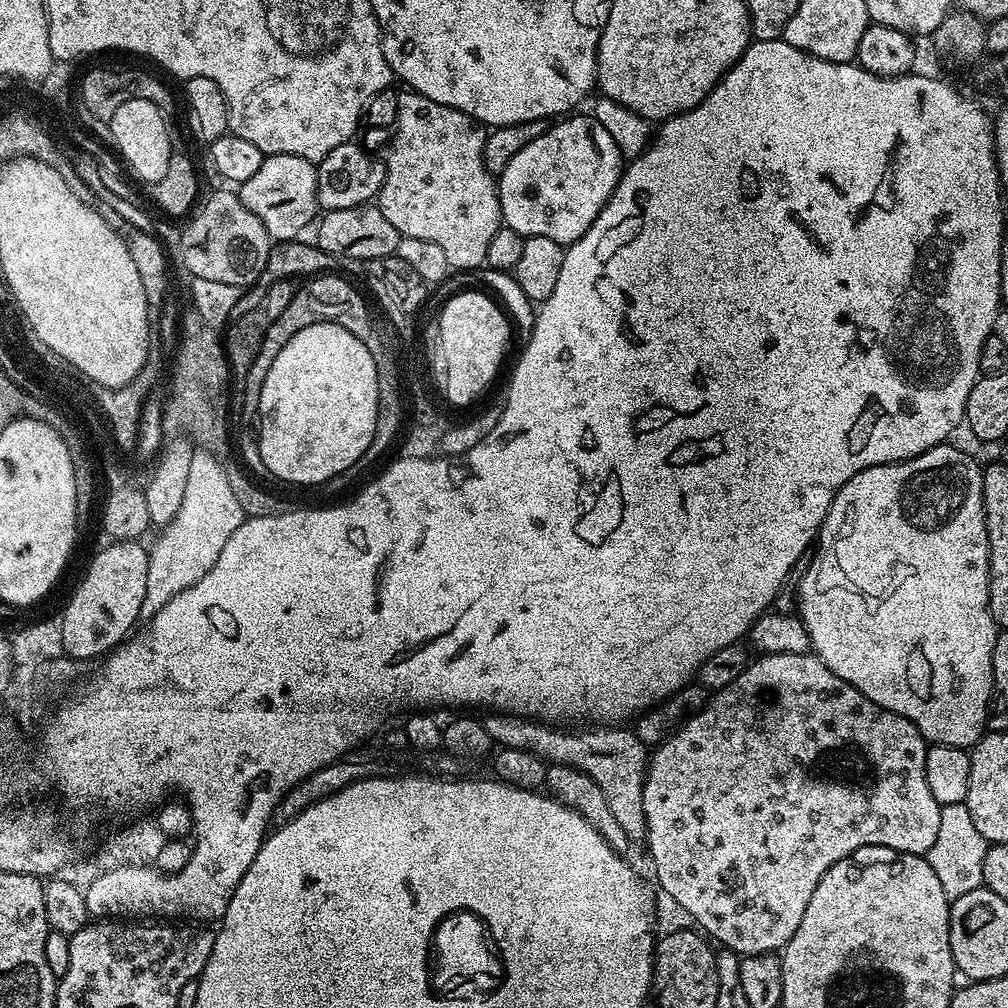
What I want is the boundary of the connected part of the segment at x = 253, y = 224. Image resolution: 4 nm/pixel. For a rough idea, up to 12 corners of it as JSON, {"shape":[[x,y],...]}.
{"shape":[[235,191],[212,192],[180,236],[189,277],[241,290],[274,246]]}

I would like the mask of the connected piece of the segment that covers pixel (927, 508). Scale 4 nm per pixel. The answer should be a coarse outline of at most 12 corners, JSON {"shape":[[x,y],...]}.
{"shape":[[981,465],[838,490],[796,588],[811,651],[925,741],[986,731]]}

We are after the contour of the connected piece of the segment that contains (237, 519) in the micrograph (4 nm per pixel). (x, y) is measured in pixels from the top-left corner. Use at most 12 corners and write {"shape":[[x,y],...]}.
{"shape":[[192,453],[150,544],[141,617],[194,586],[246,519],[225,465]]}

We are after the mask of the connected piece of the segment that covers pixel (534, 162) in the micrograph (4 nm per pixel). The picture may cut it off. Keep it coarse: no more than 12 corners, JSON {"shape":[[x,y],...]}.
{"shape":[[595,115],[557,119],[499,172],[503,227],[567,246],[622,157]]}

